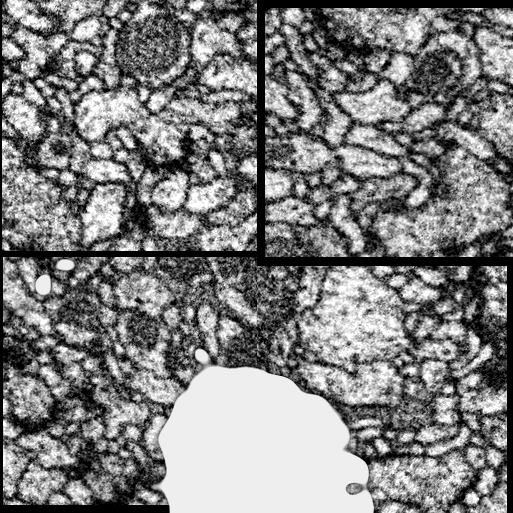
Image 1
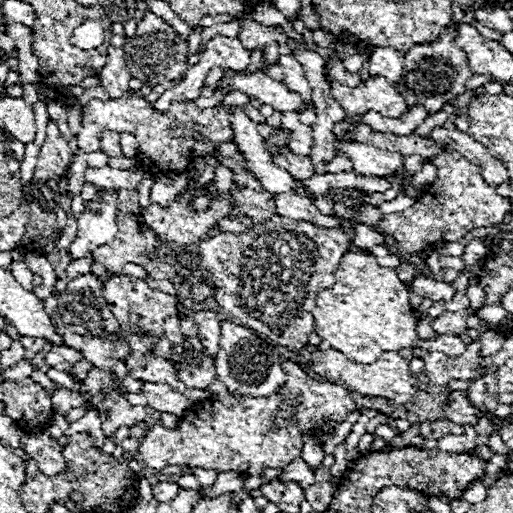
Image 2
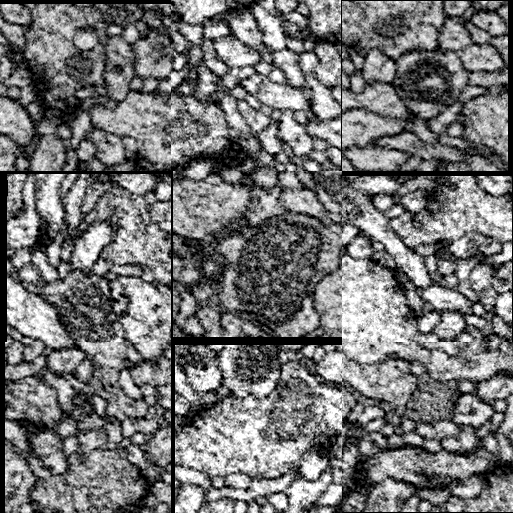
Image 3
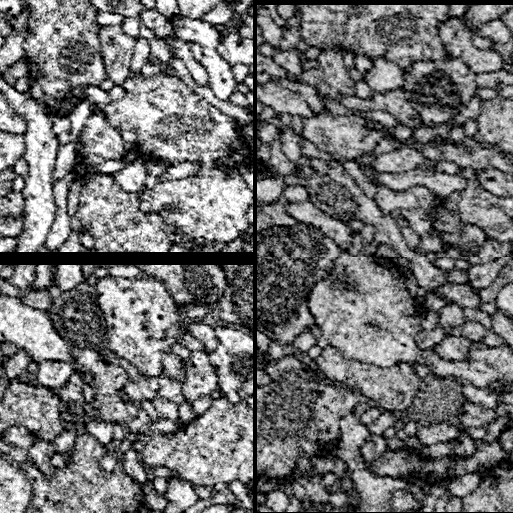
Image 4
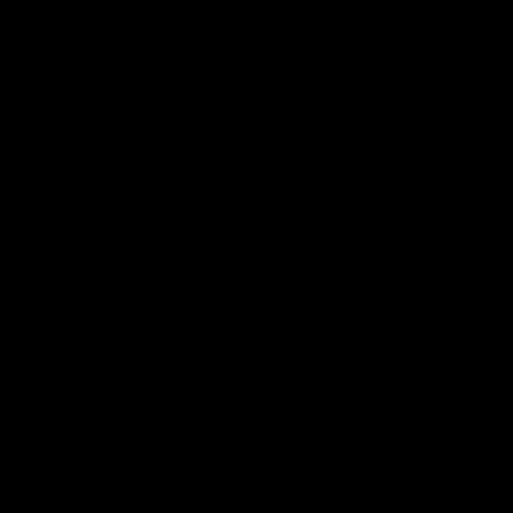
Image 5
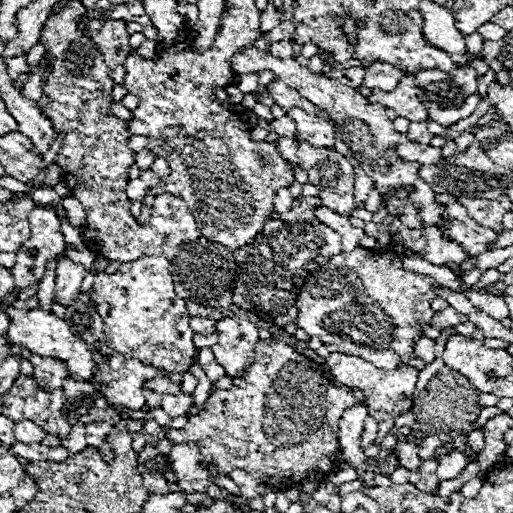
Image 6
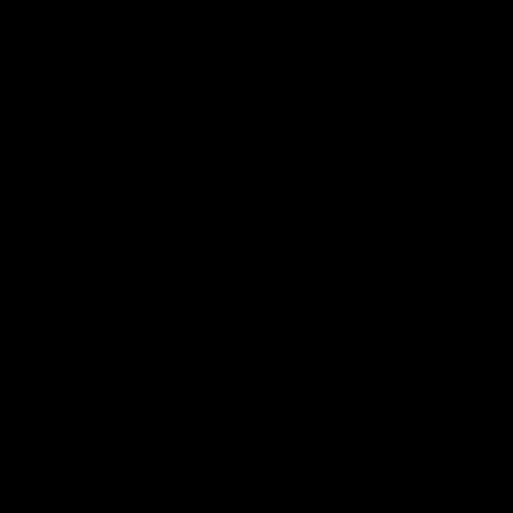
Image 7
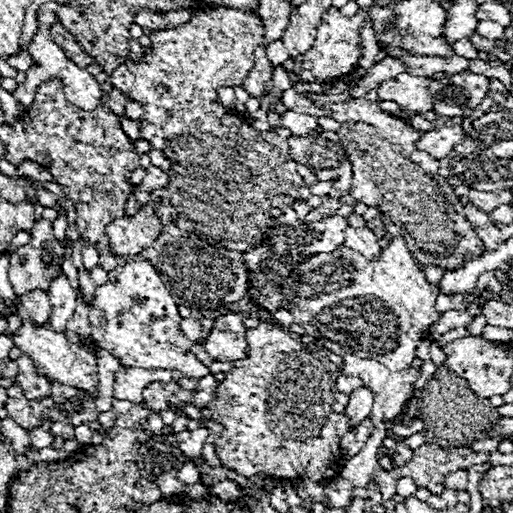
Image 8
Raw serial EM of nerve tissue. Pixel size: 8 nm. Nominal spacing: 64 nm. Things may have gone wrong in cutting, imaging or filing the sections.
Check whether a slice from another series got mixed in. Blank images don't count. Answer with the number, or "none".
none

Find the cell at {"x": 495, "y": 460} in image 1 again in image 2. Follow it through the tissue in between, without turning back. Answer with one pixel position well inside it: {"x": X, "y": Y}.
{"x": 496, "y": 443}

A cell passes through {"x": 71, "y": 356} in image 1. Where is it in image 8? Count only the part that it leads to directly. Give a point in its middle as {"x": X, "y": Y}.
{"x": 36, "y": 387}

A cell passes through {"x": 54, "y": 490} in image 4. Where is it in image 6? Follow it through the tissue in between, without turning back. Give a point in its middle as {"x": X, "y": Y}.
{"x": 65, "y": 492}

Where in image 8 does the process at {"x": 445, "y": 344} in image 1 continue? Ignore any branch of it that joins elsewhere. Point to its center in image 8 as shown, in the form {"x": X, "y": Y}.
{"x": 488, "y": 366}

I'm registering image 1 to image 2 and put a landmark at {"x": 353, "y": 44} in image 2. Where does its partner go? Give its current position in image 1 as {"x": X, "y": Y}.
{"x": 359, "y": 53}

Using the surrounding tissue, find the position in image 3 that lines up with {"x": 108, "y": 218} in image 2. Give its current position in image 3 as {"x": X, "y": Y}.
{"x": 114, "y": 221}

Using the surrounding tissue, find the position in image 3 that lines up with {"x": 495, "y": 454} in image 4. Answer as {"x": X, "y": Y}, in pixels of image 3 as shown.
{"x": 494, "y": 453}

